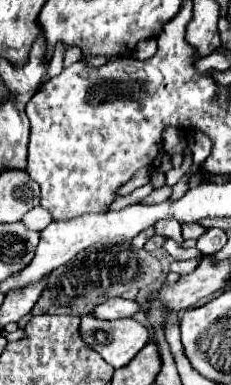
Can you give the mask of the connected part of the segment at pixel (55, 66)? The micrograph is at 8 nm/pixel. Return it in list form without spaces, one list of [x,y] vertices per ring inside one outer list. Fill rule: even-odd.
[[[56,44],[56,52],[54,52],[54,58],[52,58],[52,62],[50,62],[50,72],[46,72],[46,76],[44,76],[44,80],[42,80],[42,84],[46,84],[50,78],[54,78],[54,76],[58,76],[60,72],[62,72],[62,44]]]

